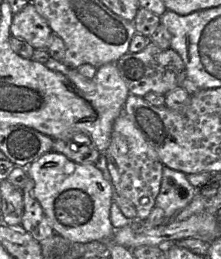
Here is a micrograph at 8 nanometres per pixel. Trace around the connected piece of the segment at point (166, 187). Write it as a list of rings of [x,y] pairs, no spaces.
[[[163,166],[161,186],[155,206],[164,211],[167,219],[171,218],[191,202],[196,190],[187,180],[185,173]]]

